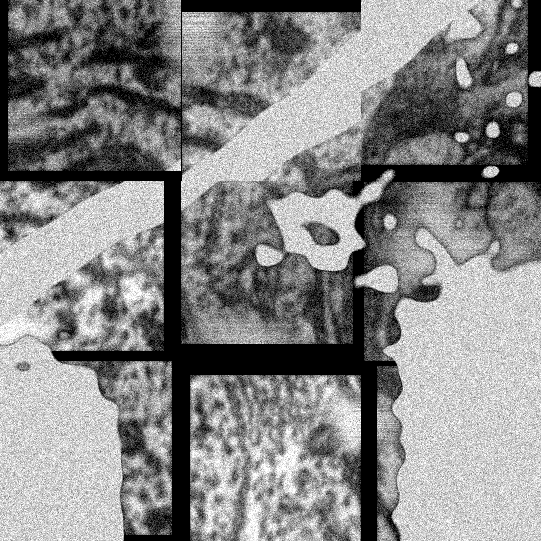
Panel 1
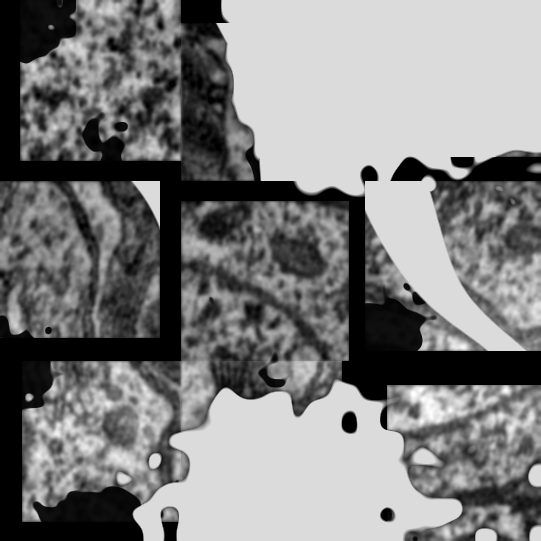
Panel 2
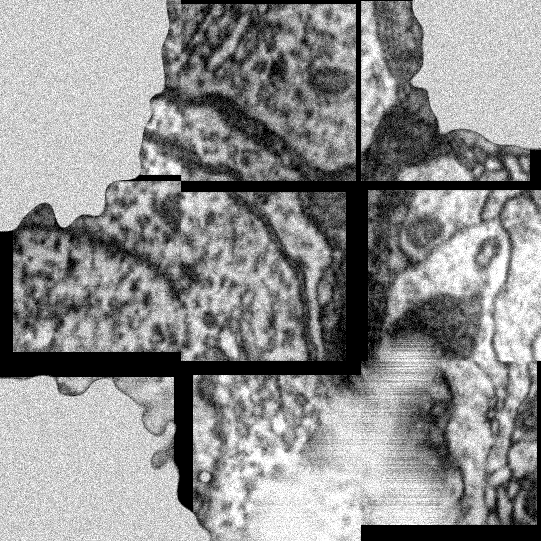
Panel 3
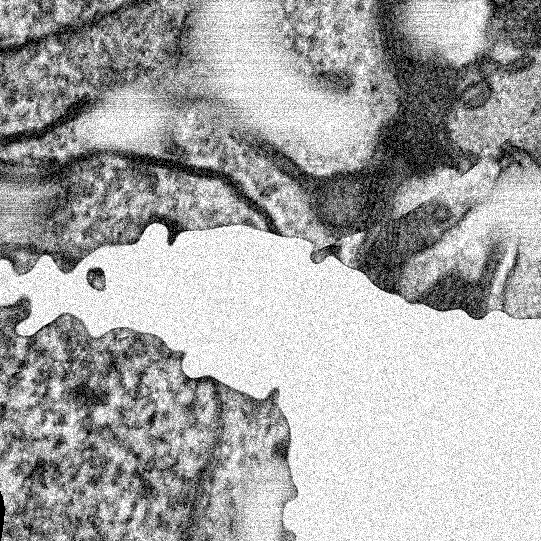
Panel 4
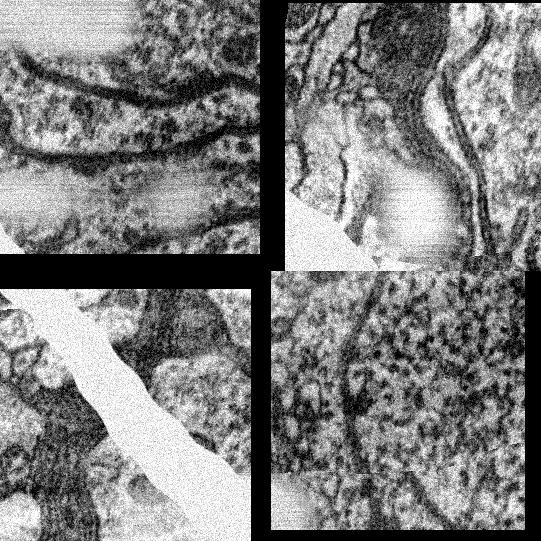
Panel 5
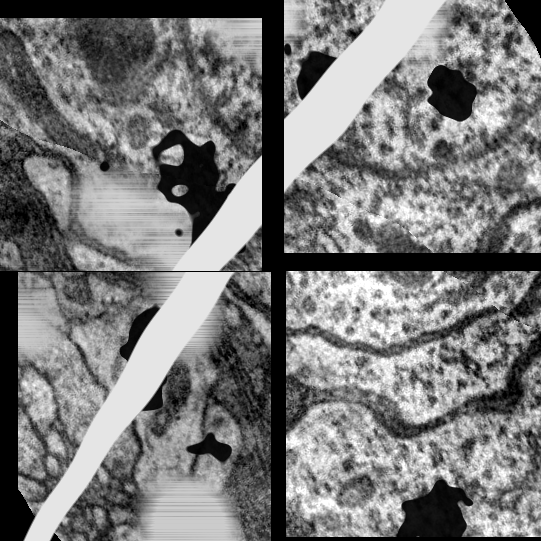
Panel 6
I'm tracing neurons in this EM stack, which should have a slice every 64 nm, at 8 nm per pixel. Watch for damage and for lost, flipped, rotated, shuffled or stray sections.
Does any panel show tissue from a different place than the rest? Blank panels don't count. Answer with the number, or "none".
none

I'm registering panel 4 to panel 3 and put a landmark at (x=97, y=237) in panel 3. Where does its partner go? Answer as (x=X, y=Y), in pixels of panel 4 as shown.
(x=70, y=254)

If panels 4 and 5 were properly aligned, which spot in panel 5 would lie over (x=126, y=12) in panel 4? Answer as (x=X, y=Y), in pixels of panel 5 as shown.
(x=125, y=243)

